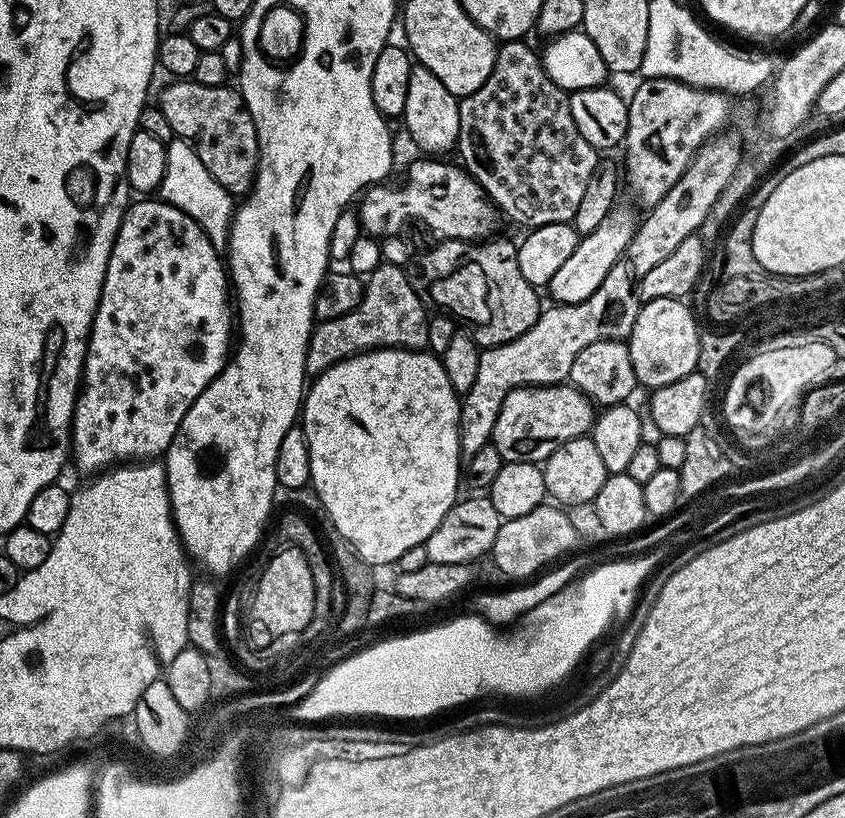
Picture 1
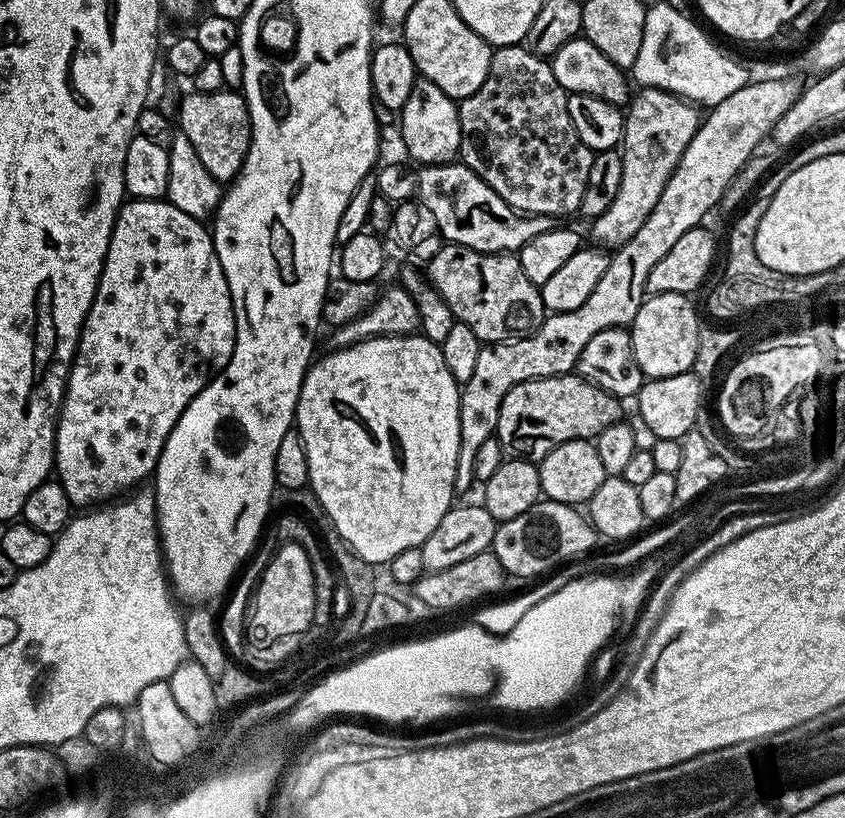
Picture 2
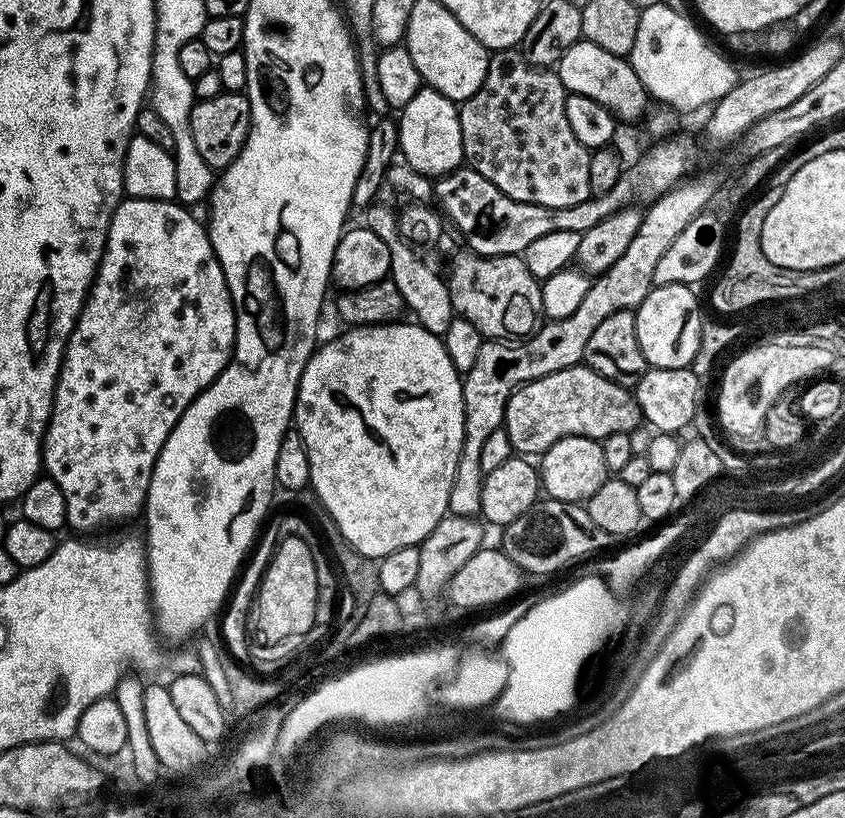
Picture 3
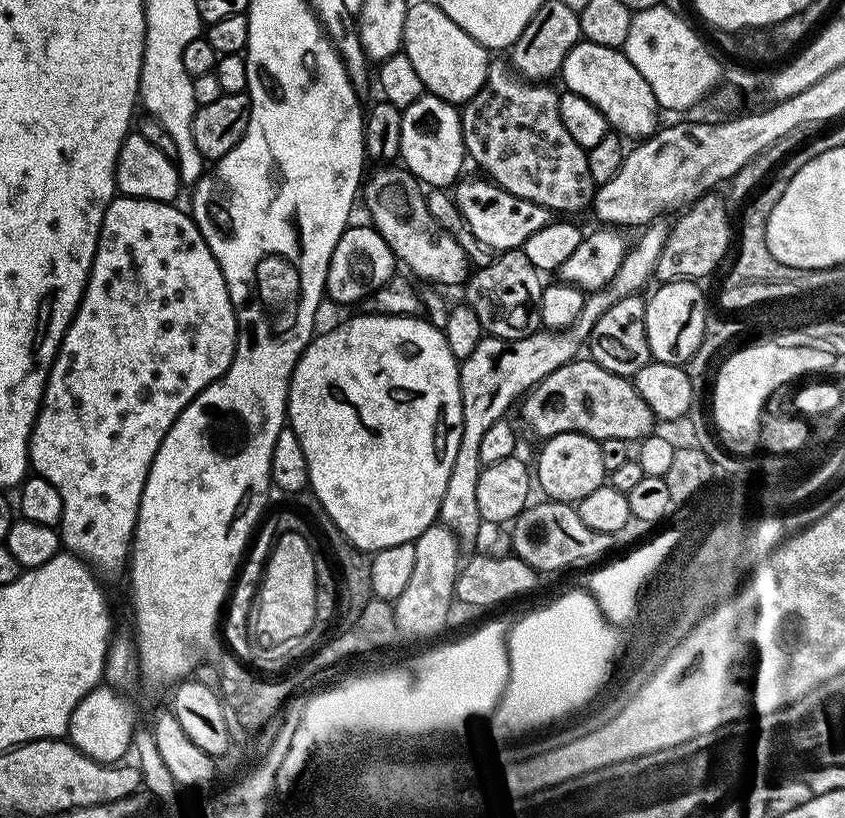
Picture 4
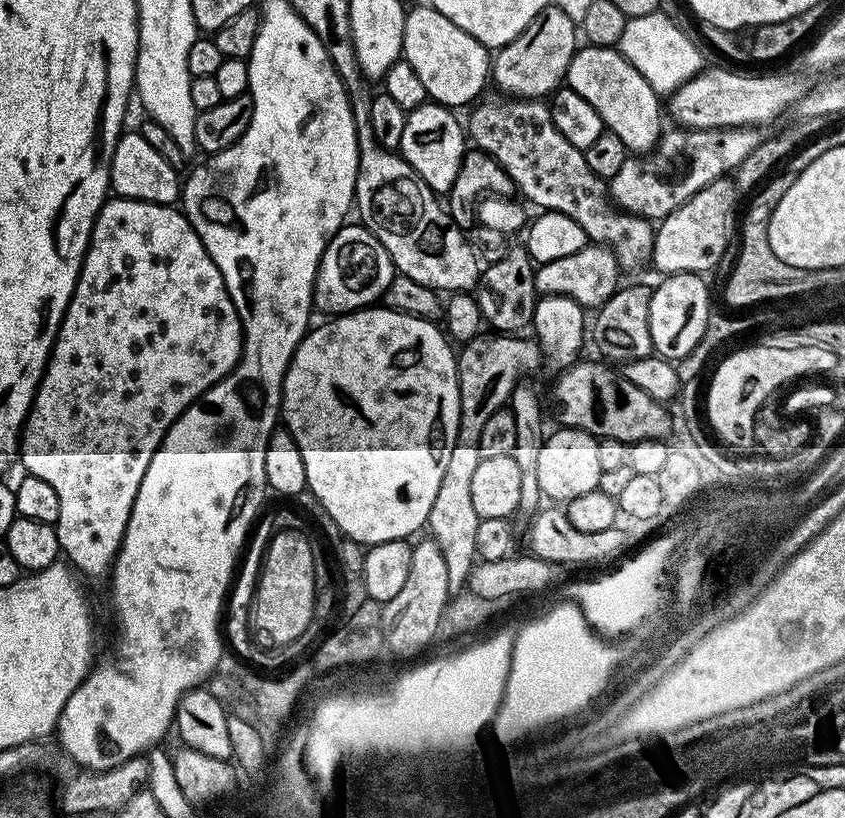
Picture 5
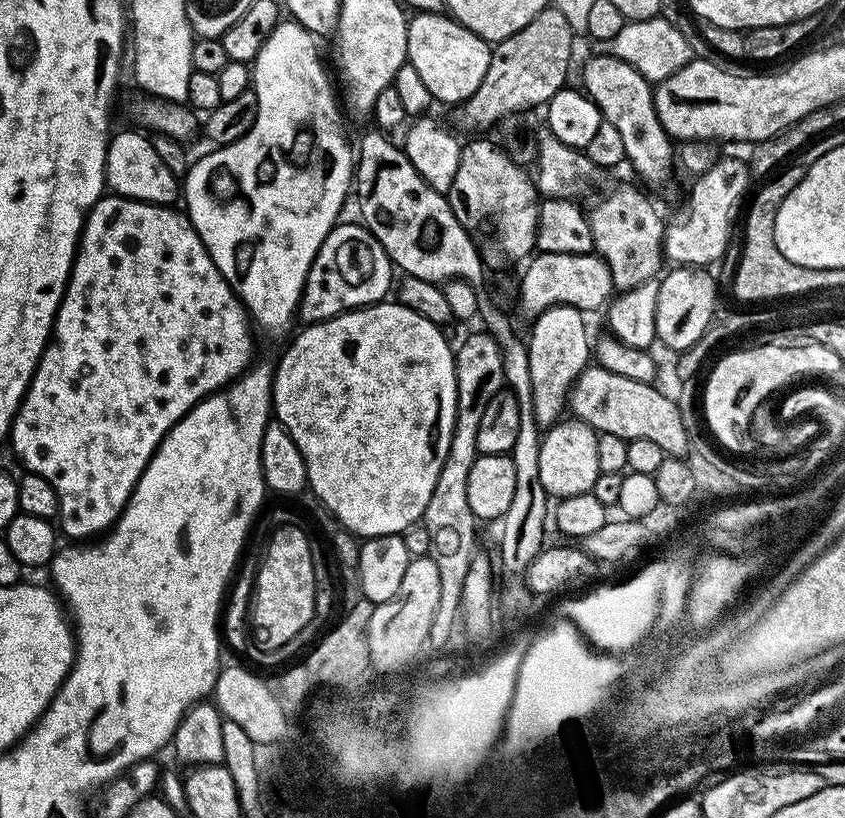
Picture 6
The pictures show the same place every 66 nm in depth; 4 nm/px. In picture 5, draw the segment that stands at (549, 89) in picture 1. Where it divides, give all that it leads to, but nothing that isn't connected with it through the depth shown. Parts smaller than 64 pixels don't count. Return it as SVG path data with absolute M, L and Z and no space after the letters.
M499 91L490 92L481 95L471 105L472 113L468 116L468 124L466 120L467 139L471 143L473 140L476 143L473 145L479 151L494 158L494 162L498 162L498 166L506 170L506 174L512 179L515 191L521 192L519 195L525 201L533 200L538 206L537 209L561 212L574 218L578 226L582 226L582 230L591 243L603 244L612 249L614 258L619 262L621 269L628 270L628 268L640 268L643 264L647 265L652 258L656 237L653 221L646 220L642 216L631 215L613 205L609 185L601 176L594 174L590 166L586 166L583 148L566 142L566 138L562 138L561 132L558 131L558 126L554 126L551 107L543 99L502 98Z

